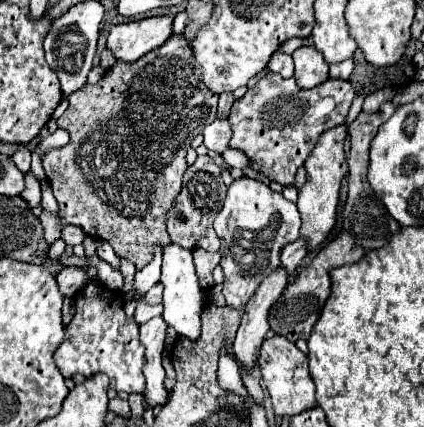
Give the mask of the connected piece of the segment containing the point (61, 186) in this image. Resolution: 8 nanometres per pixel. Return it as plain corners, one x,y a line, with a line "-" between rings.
170,35
164,45
140,57
136,63
116,61
96,85
74,91
68,101
70,105
58,119
58,127
70,133
70,143
42,157
42,167
60,205
60,219
42,211
44,237
48,243
54,243
60,229
72,223
82,227
90,237
110,241
116,255
134,261
136,269
142,269
152,261
160,245
170,243
166,235
166,213
182,187
182,175
188,167
186,151
192,139
202,133
204,125
214,121
218,95
202,83
202,69
196,65
184,35

